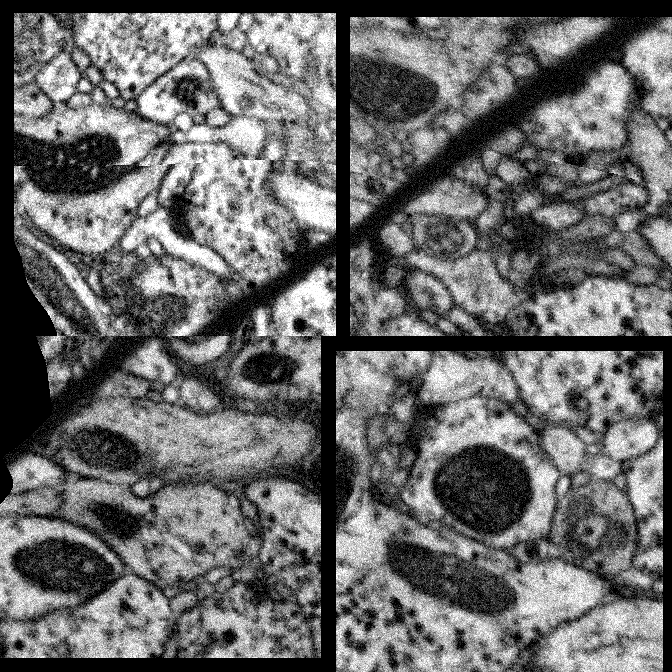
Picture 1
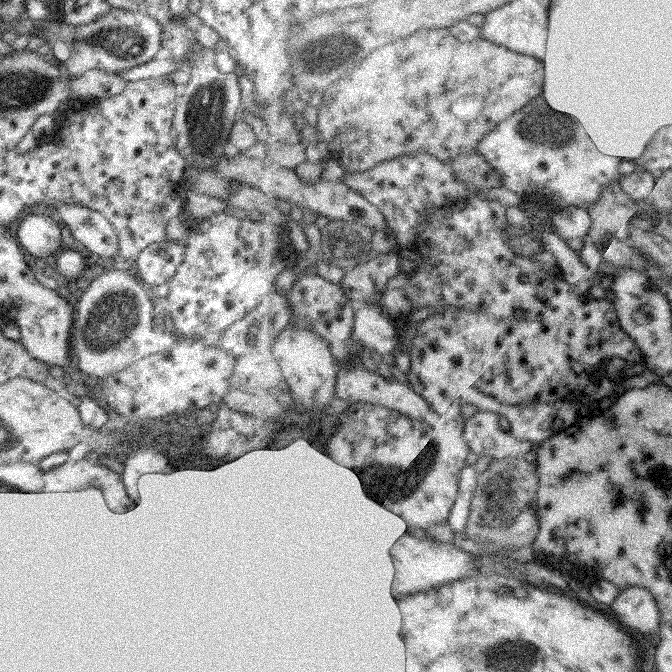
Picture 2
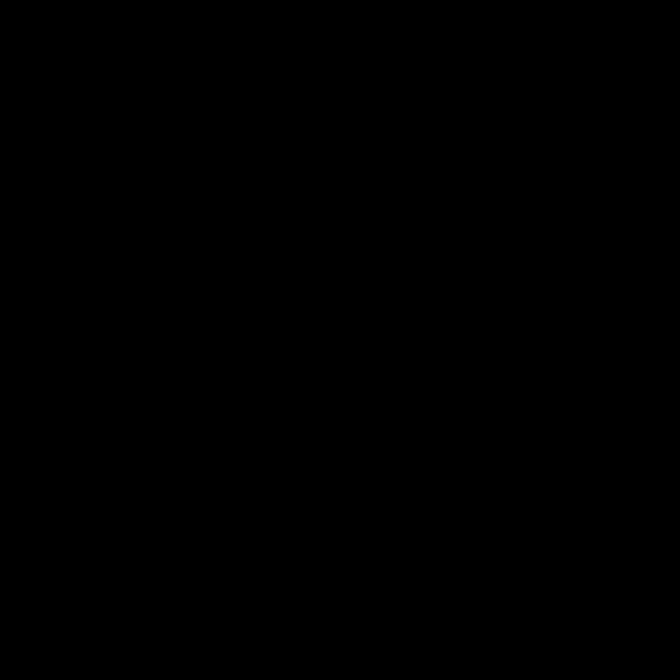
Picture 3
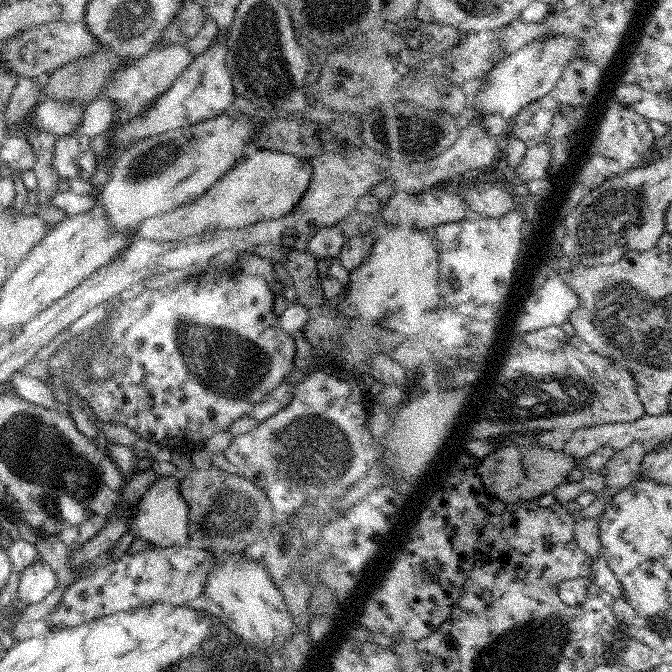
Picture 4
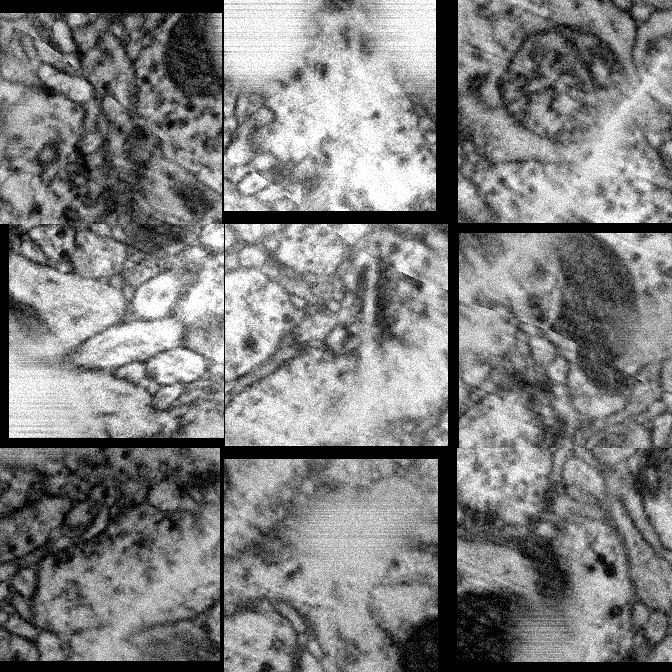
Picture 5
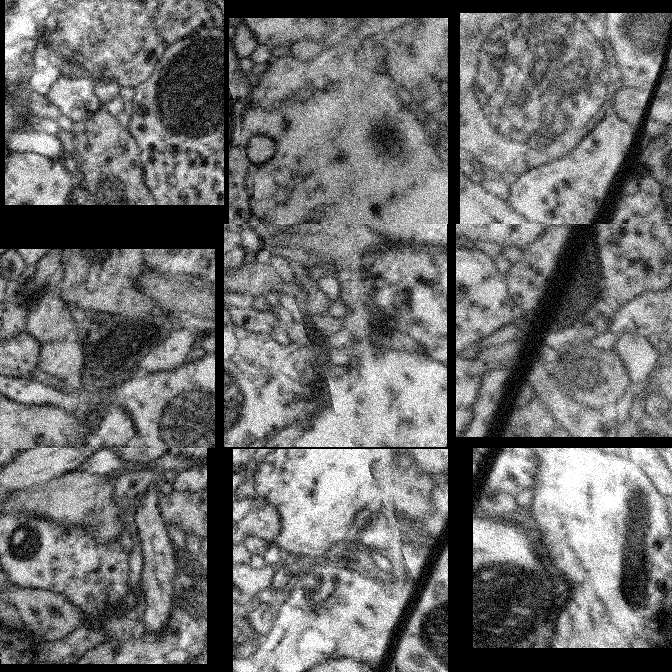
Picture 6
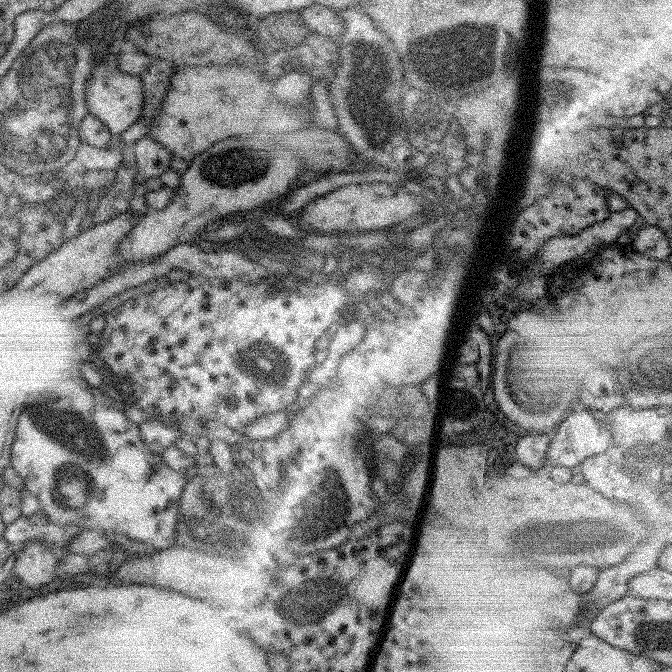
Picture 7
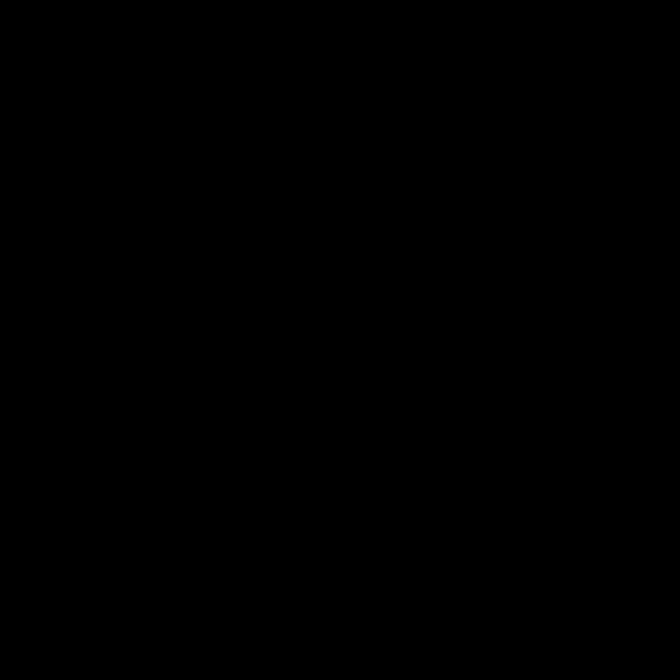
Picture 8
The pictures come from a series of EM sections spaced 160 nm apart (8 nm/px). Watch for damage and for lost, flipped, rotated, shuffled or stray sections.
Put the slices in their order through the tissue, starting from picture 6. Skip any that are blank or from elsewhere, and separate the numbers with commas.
6, 5, 2, 1, 7, 4

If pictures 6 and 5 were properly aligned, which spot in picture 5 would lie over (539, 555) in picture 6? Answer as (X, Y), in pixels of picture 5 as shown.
(517, 594)

